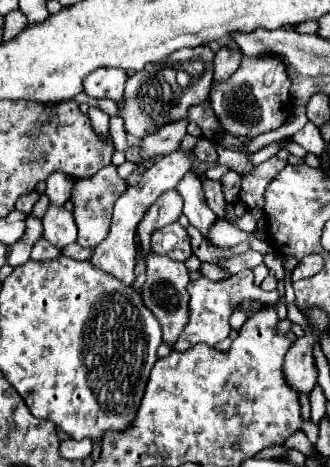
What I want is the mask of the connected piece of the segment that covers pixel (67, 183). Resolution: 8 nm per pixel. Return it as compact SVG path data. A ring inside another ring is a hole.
M55 171L53 177L47 177L47 195L49 201L57 207L65 205L65 201L71 197L71 185L73 185L73 177L67 177L67 173L59 173Z

